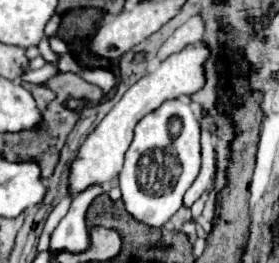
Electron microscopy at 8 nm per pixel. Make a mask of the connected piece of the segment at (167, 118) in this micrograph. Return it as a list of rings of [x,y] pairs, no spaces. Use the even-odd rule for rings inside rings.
[[[179,98],[167,100],[155,112],[139,120],[135,138],[125,154],[125,166],[119,172],[123,202],[135,220],[161,228],[183,206],[183,196],[201,168],[199,136],[201,128],[193,108]]]

